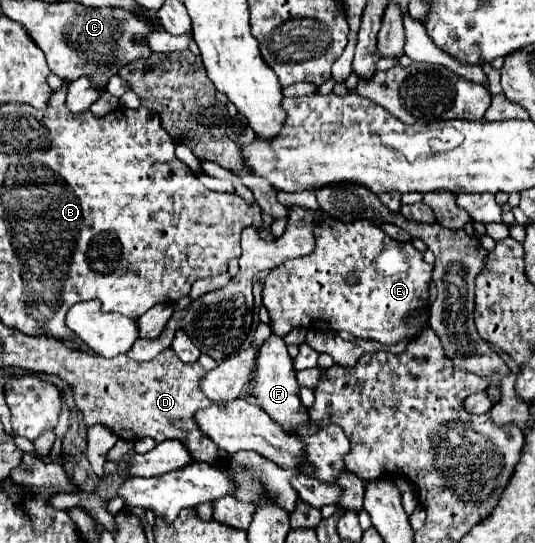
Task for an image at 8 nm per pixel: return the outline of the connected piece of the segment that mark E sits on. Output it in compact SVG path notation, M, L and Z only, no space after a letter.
M323 215L321 225L315 229L315 237L317 243L313 253L285 261L283 265L269 271L263 281L263 305L271 315L275 335L285 335L295 327L317 327L337 333L347 331L355 339L371 339L393 345L411 341L429 329L425 315L429 309L429 283L433 267L423 261L421 251L417 251L409 241L393 241L371 221L343 223L327 215Z

